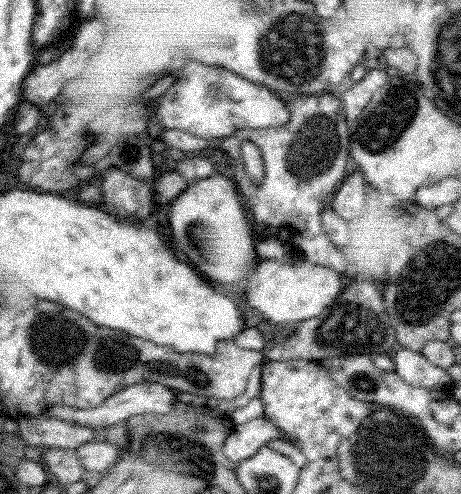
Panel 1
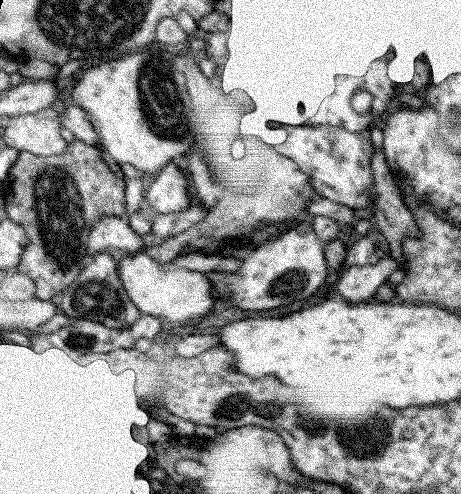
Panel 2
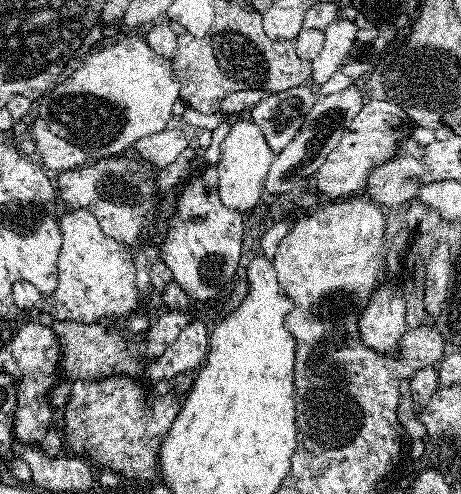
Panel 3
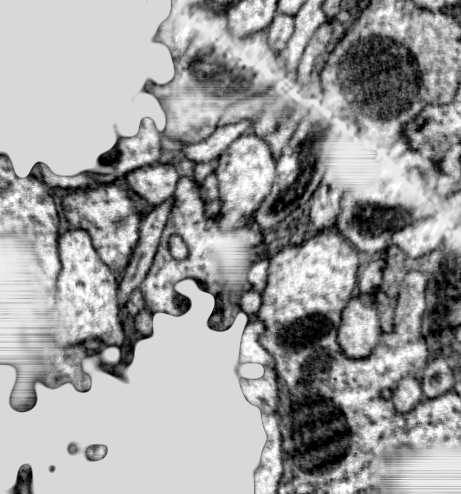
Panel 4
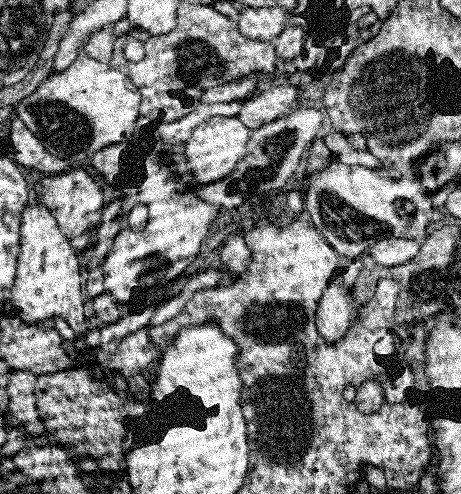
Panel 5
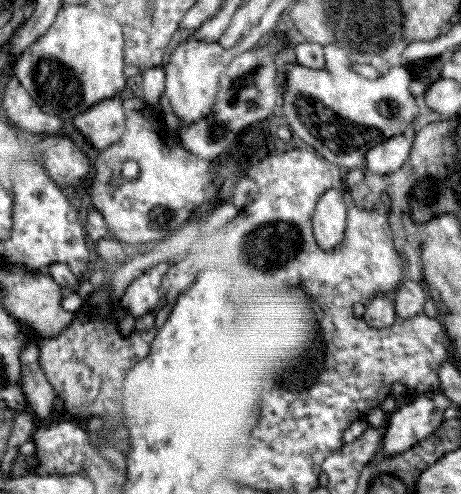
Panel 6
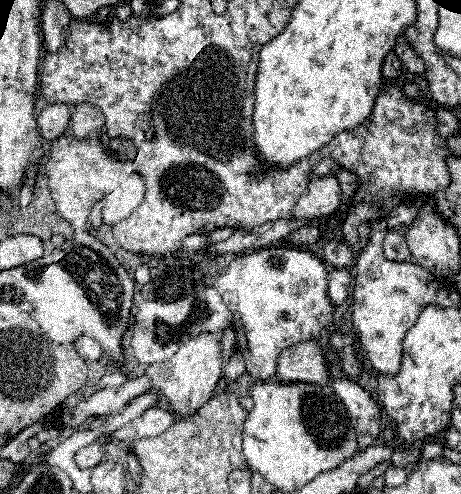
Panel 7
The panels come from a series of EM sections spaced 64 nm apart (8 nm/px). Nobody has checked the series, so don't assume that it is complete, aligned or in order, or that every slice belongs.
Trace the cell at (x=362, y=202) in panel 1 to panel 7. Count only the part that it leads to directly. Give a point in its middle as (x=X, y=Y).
(x=305, y=360)

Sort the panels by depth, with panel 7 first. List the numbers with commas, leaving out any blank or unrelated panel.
7, 6, 5, 4, 3, 2, 1

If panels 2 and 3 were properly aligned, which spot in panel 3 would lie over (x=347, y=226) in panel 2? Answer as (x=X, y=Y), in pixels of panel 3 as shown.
(x=151, y=304)

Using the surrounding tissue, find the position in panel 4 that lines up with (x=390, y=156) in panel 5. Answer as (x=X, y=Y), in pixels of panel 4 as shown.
(x=387, y=128)

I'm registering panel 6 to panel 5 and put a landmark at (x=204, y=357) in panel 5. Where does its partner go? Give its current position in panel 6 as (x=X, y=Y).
(x=213, y=290)

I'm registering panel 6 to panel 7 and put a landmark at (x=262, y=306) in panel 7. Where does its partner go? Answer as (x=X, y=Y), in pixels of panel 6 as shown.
(x=154, y=170)

